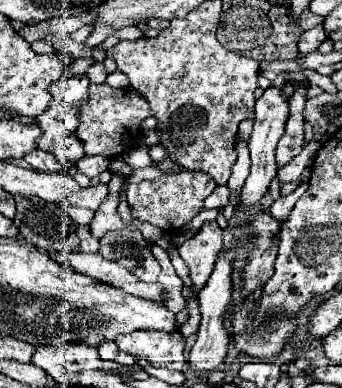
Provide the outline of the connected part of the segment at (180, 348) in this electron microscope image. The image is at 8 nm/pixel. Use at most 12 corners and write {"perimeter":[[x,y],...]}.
{"perimeter":[[136,330],[122,334],[122,352],[156,368],[182,370],[182,332]]}

